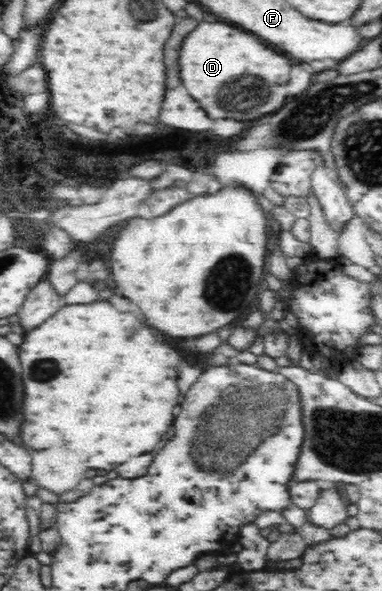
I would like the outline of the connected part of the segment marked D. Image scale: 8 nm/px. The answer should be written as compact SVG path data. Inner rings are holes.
M201 22L189 32L181 46L179 68L187 92L213 120L229 118L243 122L251 118L251 112L263 116L275 112L275 108L283 108L288 100L285 80L290 79L291 62L259 42L257 36L239 32L227 24ZM251 100L255 100L259 108L251 110Z

